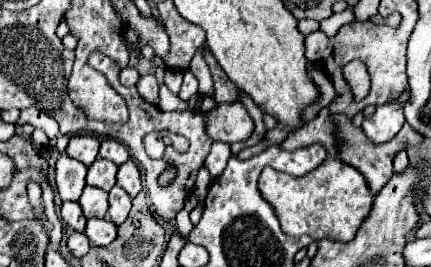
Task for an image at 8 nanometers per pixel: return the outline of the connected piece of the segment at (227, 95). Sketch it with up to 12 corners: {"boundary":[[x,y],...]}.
{"boundary":[[213,53],[203,57],[213,75],[217,103],[237,101],[239,89],[231,85]]}

